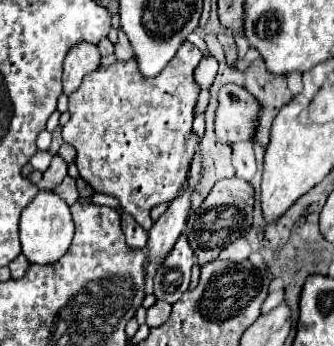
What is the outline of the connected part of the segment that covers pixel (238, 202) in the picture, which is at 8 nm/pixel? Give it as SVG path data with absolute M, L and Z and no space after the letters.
M239 177L217 181L215 187L211 189L211 193L207 195L207 199L201 203L201 207L187 219L185 233L197 255L199 267L217 259L219 253L231 241L241 239L247 233L247 229L251 227L251 221L253 221L253 187Z

